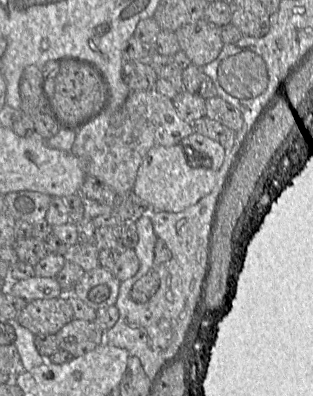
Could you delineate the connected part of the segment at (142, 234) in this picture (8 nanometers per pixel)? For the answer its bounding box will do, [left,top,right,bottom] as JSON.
[105,150,236,379]

